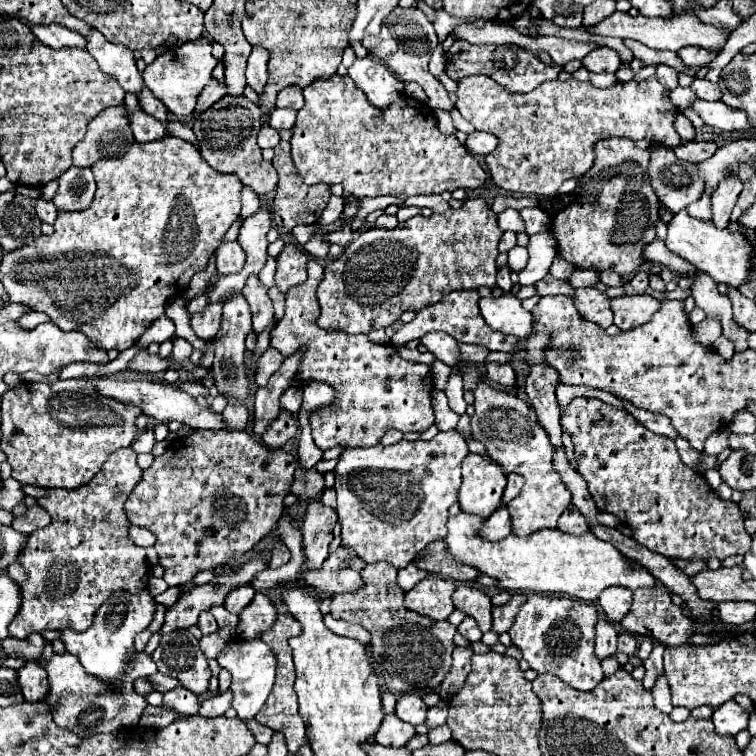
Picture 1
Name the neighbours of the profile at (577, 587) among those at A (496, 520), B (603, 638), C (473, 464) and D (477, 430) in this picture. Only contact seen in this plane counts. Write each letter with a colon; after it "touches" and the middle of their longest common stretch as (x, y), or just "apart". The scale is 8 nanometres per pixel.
A: touches (488, 538)
B: apart
C: touches (473, 514)
D: touches (533, 531)

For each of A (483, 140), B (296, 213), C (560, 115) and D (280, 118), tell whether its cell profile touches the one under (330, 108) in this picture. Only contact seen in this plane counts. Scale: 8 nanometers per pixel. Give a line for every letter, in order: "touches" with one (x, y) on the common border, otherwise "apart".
A: touches (470, 152)
B: touches (299, 173)
C: touches (485, 168)
D: touches (295, 119)

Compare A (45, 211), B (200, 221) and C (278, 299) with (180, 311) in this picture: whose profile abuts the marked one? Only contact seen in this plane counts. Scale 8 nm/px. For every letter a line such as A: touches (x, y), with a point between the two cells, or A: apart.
A: apart
B: touches (167, 299)
C: apart

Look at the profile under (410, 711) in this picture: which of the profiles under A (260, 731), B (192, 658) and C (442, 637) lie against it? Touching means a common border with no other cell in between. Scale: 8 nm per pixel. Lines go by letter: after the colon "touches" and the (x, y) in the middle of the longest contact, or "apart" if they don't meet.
A: apart
B: apart
C: touches (409, 692)

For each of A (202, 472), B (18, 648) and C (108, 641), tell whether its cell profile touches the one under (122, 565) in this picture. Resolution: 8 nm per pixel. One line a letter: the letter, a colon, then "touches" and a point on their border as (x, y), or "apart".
A: touches (128, 496)
B: touches (25, 637)
C: touches (100, 606)

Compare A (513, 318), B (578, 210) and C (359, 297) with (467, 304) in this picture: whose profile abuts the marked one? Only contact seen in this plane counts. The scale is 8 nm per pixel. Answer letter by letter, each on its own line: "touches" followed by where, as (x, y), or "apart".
A: touches (491, 327)
B: apart
C: touches (444, 296)

